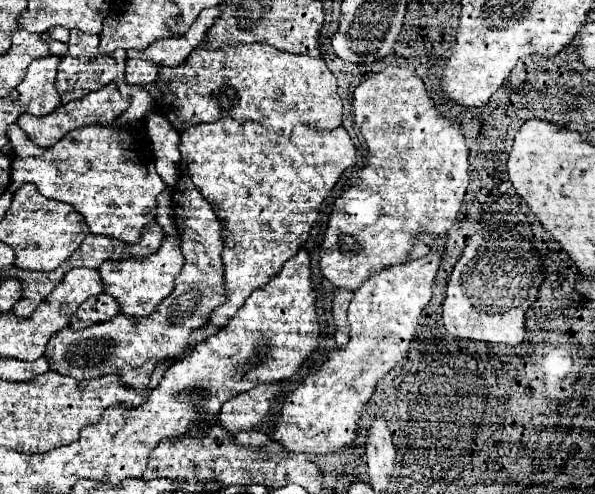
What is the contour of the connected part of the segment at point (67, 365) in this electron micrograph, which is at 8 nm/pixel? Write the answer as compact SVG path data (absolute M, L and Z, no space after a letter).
M180 176L176 182L172 190L172 206L184 254L184 266L176 276L174 292L166 296L150 316L132 318L126 314L116 314L112 320L100 322L96 326L82 330L64 328L56 332L50 338L44 354L50 360L50 370L82 380L116 374L136 394L144 394L156 364L180 356L188 348L188 338L192 332L204 328L212 318L212 312L228 300L222 264L222 220L216 218L212 206L202 198L200 190L188 176Z

